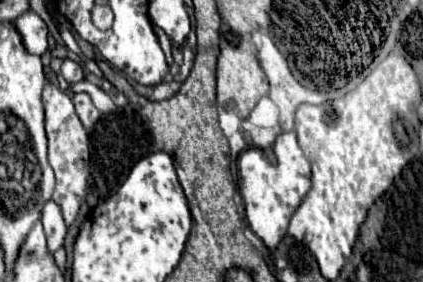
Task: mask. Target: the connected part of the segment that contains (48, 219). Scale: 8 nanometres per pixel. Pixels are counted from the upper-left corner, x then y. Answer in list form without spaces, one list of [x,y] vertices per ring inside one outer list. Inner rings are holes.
[[[48,200],[44,206],[42,206],[42,212],[40,212],[40,222],[44,226],[44,232],[46,232],[46,238],[48,238],[48,248],[52,252],[56,252],[64,238],[66,238],[66,224],[64,224],[64,218],[62,218],[62,210],[60,206],[54,202],[54,200]]]

